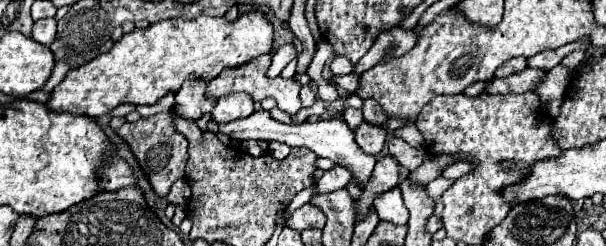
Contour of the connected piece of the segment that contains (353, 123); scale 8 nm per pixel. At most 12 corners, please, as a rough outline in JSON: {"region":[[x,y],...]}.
{"region":[[344,104],[344,122],[354,130],[364,122],[360,109]]}

